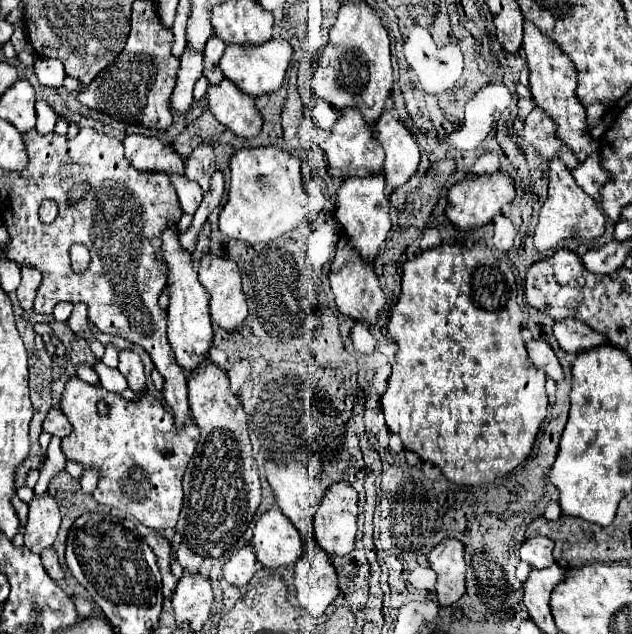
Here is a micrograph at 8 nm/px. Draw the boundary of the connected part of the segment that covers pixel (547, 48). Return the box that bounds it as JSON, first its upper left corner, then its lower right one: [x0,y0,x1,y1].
[524,21,596,161]

